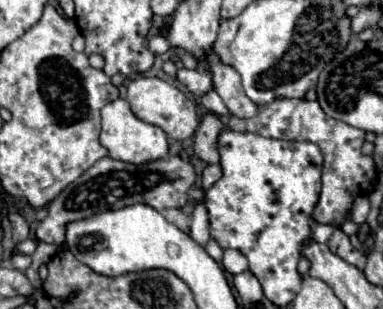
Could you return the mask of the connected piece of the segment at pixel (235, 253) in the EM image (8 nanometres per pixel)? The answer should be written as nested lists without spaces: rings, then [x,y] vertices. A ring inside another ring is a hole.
[[[226,248],[224,250],[224,258],[222,258],[222,266],[230,274],[240,274],[240,272],[244,272],[248,268],[248,260],[246,260],[246,256],[240,250]]]

